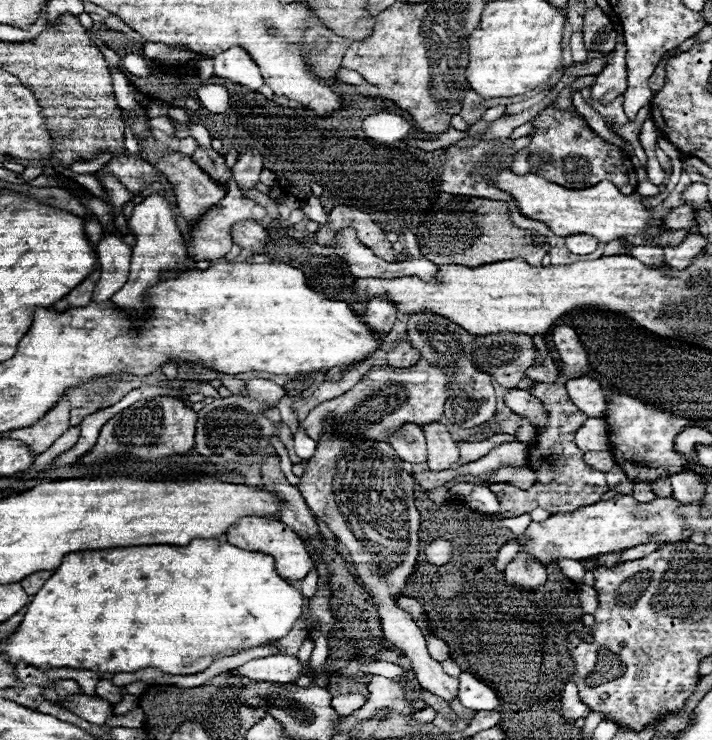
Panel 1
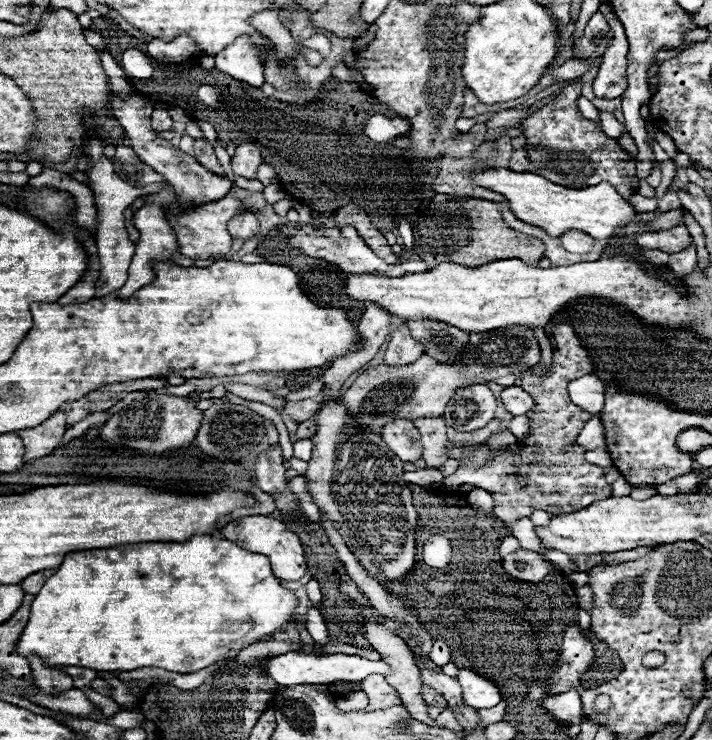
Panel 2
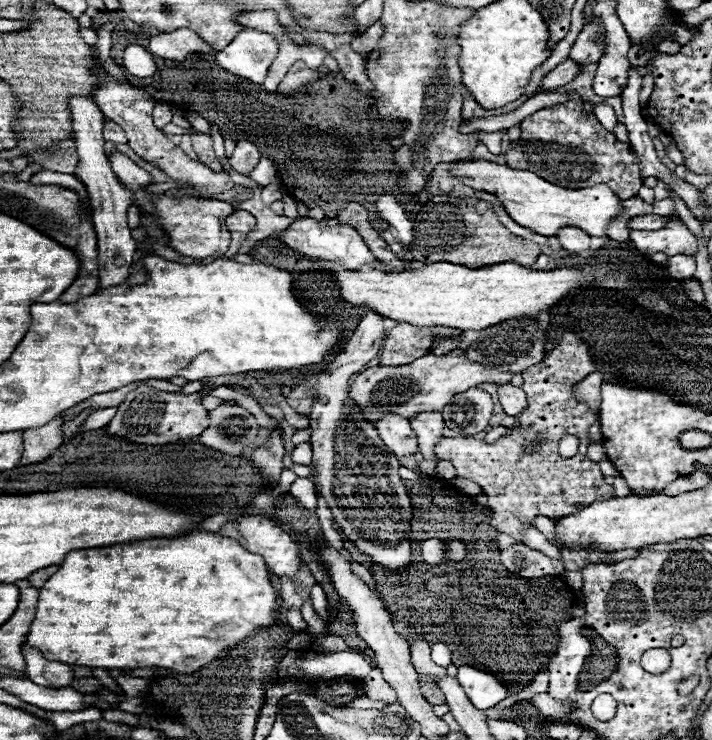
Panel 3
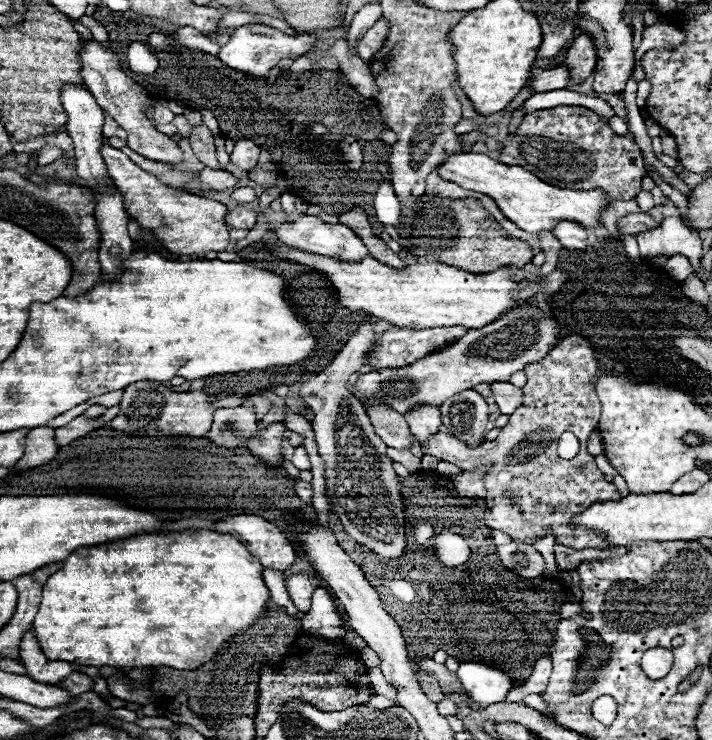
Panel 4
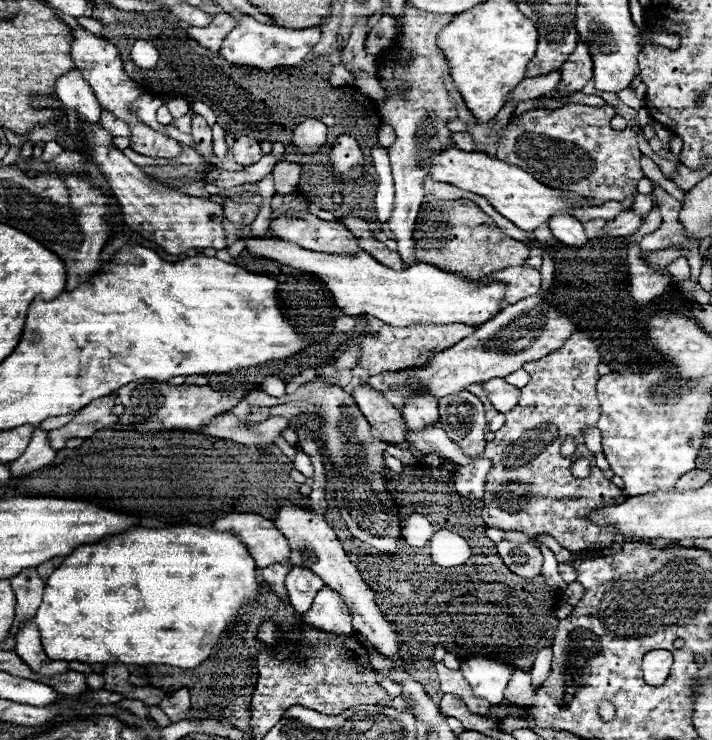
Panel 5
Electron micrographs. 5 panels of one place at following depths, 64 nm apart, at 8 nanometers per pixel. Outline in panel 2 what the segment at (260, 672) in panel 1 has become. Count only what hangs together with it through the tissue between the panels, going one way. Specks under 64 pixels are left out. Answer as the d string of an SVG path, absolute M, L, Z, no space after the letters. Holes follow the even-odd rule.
M294 650L294 652L286 652L280 656L274 656L272 660L268 660L266 664L268 668L268 676L272 676L276 680L276 684L280 686L296 686L296 684L330 684L336 680L344 680L344 682L360 682L366 676L374 674L386 674L390 668L384 666L384 662L380 660L366 660L360 656L352 656L352 654L316 654L316 652L302 652L302 650Z

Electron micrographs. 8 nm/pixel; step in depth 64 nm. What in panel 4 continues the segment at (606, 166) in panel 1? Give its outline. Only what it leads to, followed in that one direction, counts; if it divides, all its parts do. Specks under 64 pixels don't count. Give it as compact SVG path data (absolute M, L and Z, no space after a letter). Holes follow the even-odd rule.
M556 106L556 108L548 108L548 110L536 110L532 114L526 114L522 118L522 124L518 126L518 130L514 134L508 134L506 140L500 144L500 156L502 156L502 162L508 164L508 166L522 166L526 168L528 172L532 172L534 176L538 176L540 180L552 184L552 186L558 186L558 188L568 188L568 190L596 190L600 188L604 194L612 196L612 200L632 200L642 188L640 188L640 180L646 176L646 170L644 170L644 158L642 158L642 152L638 148L638 144L632 140L632 134L626 132L624 136L618 136L612 132L612 128L608 126L608 122L604 122L596 112L584 108L584 106Z

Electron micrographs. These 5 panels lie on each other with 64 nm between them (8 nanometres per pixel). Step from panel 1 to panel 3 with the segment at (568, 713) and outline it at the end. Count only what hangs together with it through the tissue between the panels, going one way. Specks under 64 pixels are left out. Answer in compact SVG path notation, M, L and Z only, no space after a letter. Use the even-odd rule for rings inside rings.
M536 694L530 698L530 702L540 710L540 714L552 718L552 720L562 720L566 716L566 712L572 708L566 702L560 700L552 700L548 694Z

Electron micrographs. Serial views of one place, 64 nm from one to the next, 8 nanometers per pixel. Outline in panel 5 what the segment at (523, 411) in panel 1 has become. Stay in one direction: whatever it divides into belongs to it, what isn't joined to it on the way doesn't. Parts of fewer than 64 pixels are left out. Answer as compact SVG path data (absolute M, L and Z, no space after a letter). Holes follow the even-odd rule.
M488 380L488 382L482 382L482 386L488 394L488 400L498 412L508 412L516 406L520 396L520 390L516 386L506 384L504 380Z

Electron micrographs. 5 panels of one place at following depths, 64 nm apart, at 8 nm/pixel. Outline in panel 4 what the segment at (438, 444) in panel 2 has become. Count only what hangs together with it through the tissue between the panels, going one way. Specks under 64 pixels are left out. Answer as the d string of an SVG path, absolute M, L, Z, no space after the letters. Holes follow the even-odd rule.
M414 408L412 412L406 412L404 416L410 426L410 432L416 436L418 442L428 440L428 436L438 432L442 424L438 408Z

